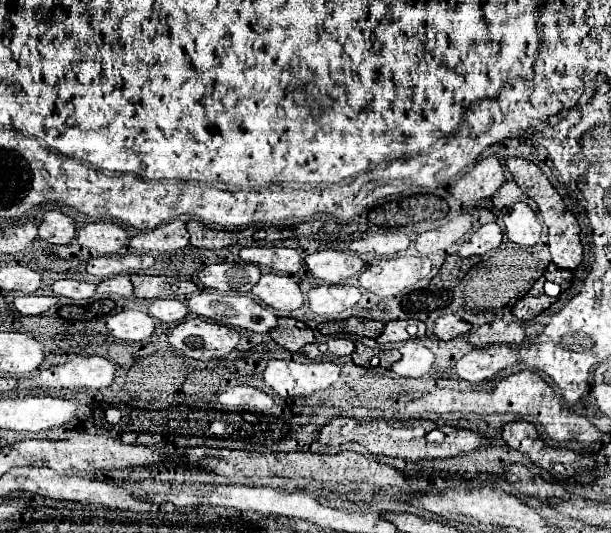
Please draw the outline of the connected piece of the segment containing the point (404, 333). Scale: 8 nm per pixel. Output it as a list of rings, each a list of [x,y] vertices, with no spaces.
[[[392,320],[384,324],[382,334],[376,338],[378,344],[396,344],[410,338],[424,336],[426,326],[420,320]]]

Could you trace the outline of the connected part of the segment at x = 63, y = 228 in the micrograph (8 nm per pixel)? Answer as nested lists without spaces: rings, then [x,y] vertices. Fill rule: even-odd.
[[[58,210],[46,212],[40,224],[40,238],[50,244],[68,244],[76,236],[74,220]]]

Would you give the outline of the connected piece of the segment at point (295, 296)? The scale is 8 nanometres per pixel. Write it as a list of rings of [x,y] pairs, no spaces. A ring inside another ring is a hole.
[[[274,272],[262,274],[260,282],[252,288],[252,294],[266,306],[286,312],[300,308],[304,302],[298,282],[292,276],[274,274]]]

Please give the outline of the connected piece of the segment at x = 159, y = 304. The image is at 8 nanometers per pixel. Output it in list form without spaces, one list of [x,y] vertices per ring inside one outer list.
[[[154,300],[150,304],[150,314],[162,322],[178,322],[188,316],[188,308],[180,300]]]

